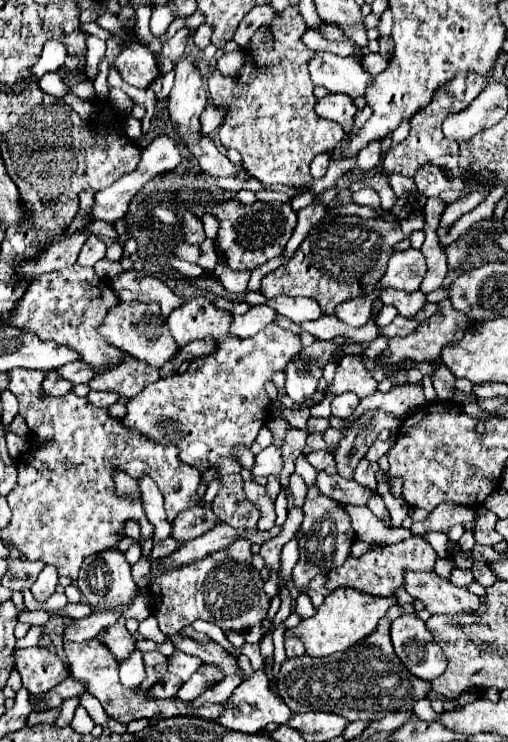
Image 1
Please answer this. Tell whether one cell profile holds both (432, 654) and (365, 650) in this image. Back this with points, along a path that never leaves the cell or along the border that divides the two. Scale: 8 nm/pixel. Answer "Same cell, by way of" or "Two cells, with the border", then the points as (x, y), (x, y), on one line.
Two cells, with the border (414, 613), (399, 616), (391, 624), (390, 637), (395, 654), (404, 664), (404, 667), (417, 678), (431, 683)

